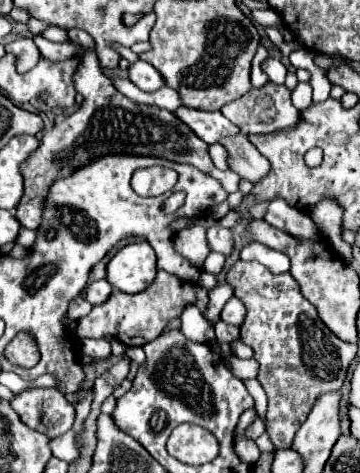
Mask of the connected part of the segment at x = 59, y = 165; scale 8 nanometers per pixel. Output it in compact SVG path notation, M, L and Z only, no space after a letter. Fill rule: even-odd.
M72 28L68 30L68 42L84 48L84 54L78 58L78 72L74 72L74 86L78 92L84 94L84 102L74 114L54 124L54 128L42 136L40 148L22 166L26 192L16 208L16 218L24 228L36 230L40 226L46 192L50 190L50 184L56 178L70 176L70 172L74 172L78 166L86 166L90 164L90 160L106 154L140 154L190 164L220 180L220 184L228 192L238 190L242 178L232 170L226 172L216 168L208 154L208 144L194 136L194 132L190 132L190 128L186 128L186 124L182 124L182 120L178 120L174 112L162 110L158 106L136 104L130 98L122 96L110 84L110 80L102 74L102 68L96 58L94 40L88 32Z

